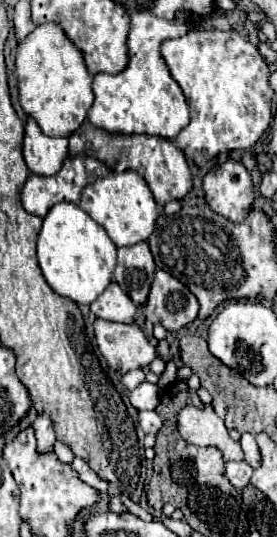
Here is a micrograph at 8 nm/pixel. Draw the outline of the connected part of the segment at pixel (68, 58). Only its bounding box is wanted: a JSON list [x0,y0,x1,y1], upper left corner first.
[16,23,94,137]

